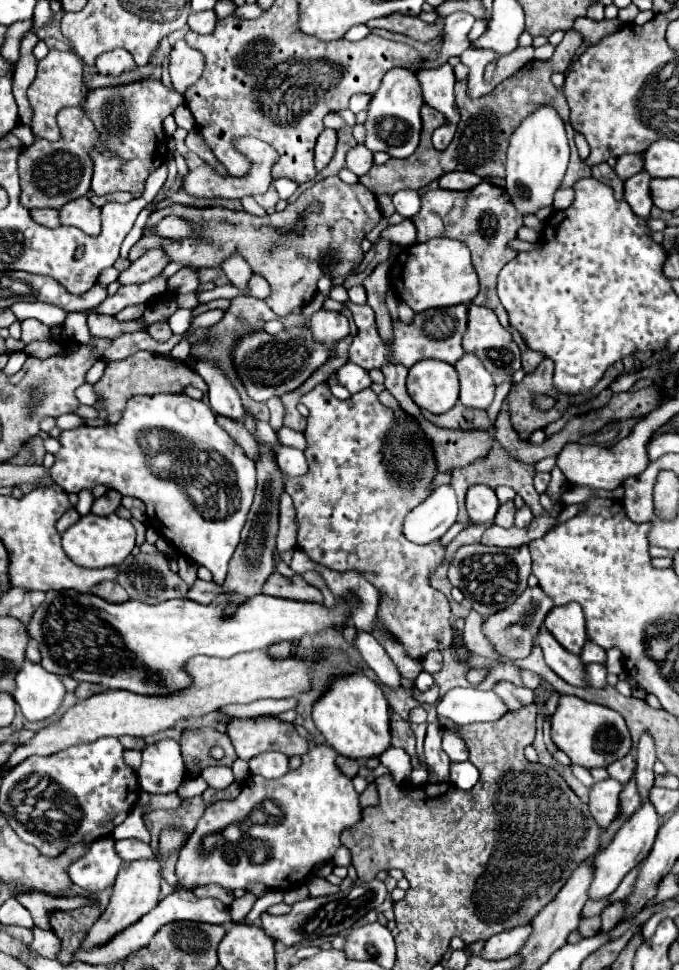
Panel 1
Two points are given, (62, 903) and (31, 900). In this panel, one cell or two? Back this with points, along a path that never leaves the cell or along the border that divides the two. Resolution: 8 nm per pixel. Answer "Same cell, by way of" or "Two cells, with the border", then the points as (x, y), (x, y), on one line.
Same cell, by way of (47, 901)

